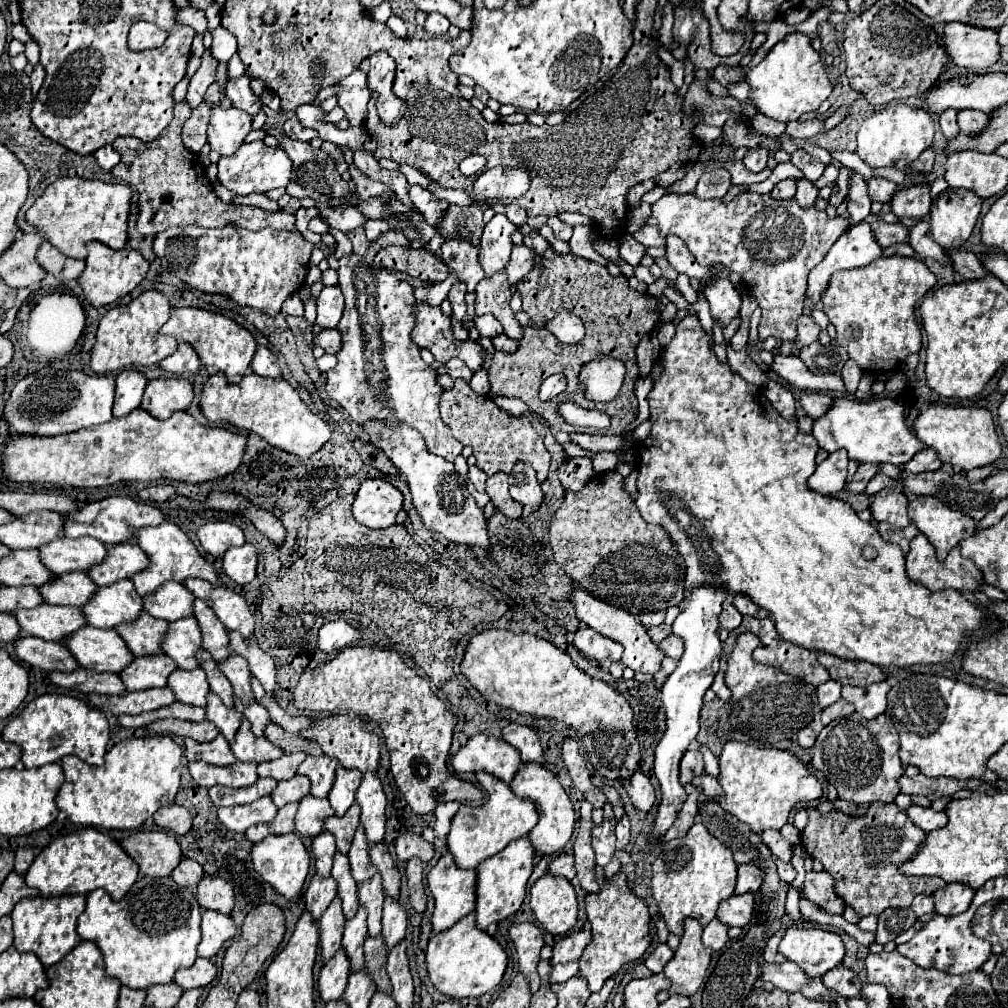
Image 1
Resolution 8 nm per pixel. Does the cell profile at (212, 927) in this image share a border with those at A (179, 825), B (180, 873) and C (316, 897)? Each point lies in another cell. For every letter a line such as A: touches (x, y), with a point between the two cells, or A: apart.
A: apart
B: apart
C: apart

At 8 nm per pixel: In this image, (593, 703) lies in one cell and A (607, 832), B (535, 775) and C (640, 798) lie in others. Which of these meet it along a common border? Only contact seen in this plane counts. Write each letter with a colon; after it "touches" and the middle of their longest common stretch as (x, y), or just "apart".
A: apart
B: apart
C: touches (631, 775)

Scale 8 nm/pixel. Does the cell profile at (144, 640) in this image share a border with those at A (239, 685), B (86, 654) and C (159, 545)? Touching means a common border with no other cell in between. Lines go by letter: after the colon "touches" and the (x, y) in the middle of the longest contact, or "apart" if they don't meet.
A: apart
B: touches (125, 643)
C: apart

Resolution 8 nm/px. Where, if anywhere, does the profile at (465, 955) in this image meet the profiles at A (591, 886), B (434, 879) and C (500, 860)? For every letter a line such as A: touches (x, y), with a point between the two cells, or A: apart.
A: apart
B: touches (455, 923)
C: touches (475, 923)

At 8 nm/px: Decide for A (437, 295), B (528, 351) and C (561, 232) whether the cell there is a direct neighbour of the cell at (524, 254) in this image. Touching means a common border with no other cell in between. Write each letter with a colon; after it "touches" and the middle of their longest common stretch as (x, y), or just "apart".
A: apart
B: touches (524, 278)
C: apart

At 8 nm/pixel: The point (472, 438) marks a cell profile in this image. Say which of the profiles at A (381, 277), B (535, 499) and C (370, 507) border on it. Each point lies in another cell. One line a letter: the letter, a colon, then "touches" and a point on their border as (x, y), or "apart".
A: touches (446, 421)
B: touches (528, 465)
C: apart

